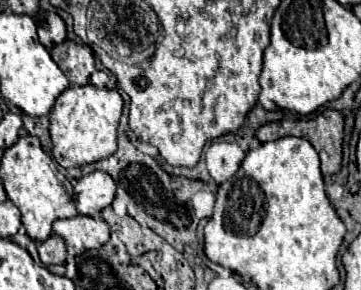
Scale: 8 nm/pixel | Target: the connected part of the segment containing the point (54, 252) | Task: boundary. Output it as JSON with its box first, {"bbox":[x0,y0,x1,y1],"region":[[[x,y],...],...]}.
{"bbox":[38,234,66,266],"region":[[[52,234],[48,240],[38,244],[38,254],[44,266],[50,264],[64,264],[66,260],[66,244],[58,234]]]}

